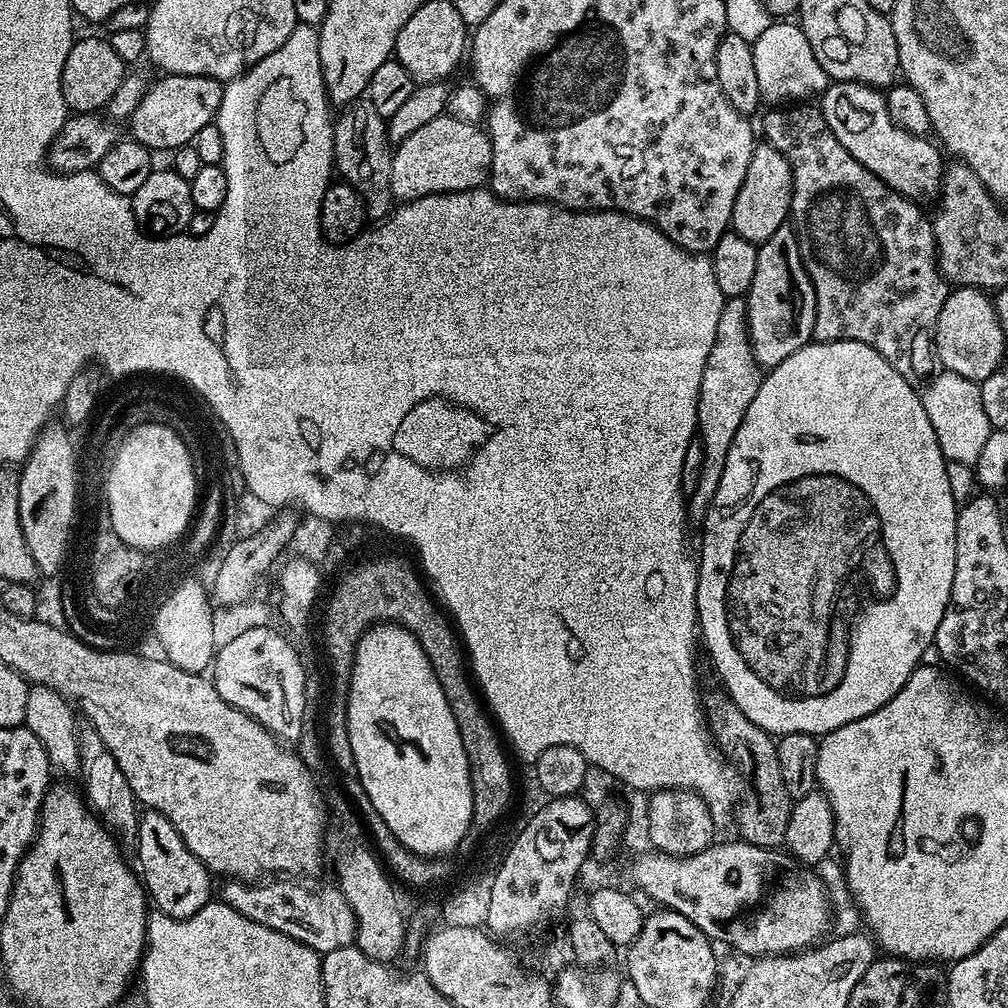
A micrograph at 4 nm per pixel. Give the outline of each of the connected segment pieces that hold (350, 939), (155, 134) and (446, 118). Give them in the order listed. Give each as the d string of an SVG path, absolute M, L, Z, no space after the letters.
M272 878L267 882L229 879L221 892L219 889L218 896L223 903L238 910L238 914L254 922L262 922L262 926L270 926L270 930L278 930L278 934L286 934L286 938L294 938L315 952L323 954L353 947L356 942L356 915L350 902L346 902L339 887L312 879L316 878Z
M169 76L159 77L161 80L149 83L148 91L133 110L131 139L146 146L153 153L159 154L169 148L175 150L191 145L193 138L202 130L202 126L213 123L217 119L216 111L222 102L225 85L209 76Z
M447 114L421 126L392 153L390 191L397 201L417 200L430 194L465 192L481 187L492 167L492 137L480 124L462 122Z

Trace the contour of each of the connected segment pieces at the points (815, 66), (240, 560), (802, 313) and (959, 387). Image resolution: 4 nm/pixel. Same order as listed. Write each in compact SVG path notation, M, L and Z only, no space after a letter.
M786 20L772 22L753 43L754 67L757 68L761 101L768 106L802 102L825 92L830 81L822 70L799 25Z
M279 511L252 539L247 538L230 548L228 555L218 564L220 566L214 578L214 588L210 590L213 601L218 606L240 606L248 601L264 574L277 559L277 562L281 559L280 554L289 549L299 521L295 511Z
M790 226L774 230L764 244L757 247L758 263L754 266L754 282L746 297L748 305L748 337L752 353L761 369L777 368L790 354L804 348L812 340L816 317L816 291L802 258L796 231Z
M944 370L923 385L920 401L926 410L926 418L930 418L930 426L934 426L934 434L938 437L938 446L942 446L944 459L975 466L978 458L982 458L986 438L990 438L994 430L982 407L979 383L962 378L962 374Z

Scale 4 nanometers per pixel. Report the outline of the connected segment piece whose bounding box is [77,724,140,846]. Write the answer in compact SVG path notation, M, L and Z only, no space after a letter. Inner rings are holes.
M84 724L77 731L80 777L84 780L84 794L92 810L99 815L101 821L112 831L123 845L135 845L137 826L139 824L139 807L136 796L130 790L125 775L119 770L111 751L102 742L98 732L89 724Z

